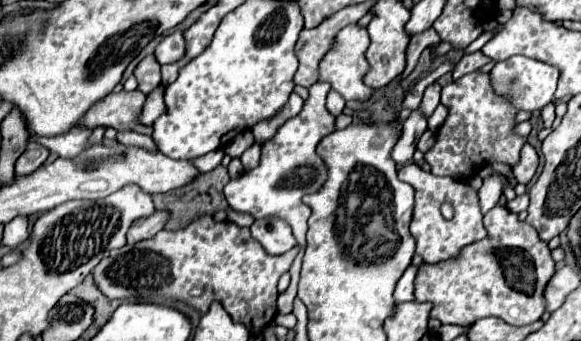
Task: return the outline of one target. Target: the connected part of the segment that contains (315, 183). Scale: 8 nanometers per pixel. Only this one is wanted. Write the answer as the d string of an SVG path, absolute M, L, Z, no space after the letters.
M316 82L314 86L310 86L310 96L304 102L302 112L298 116L290 118L276 132L274 138L270 138L268 142L262 144L260 164L254 170L244 172L240 178L230 180L226 184L226 188L224 188L226 200L236 212L248 212L254 218L276 216L276 218L286 220L294 230L294 236L298 240L300 251L289 269L290 284L287 290L280 294L277 299L277 313L282 315L291 313L293 310L293 302L297 296L300 279L302 258L306 249L306 222L308 222L312 210L310 210L308 204L302 202L302 196L316 192L326 180L326 168L324 168L322 160L316 154L316 144L324 136L334 132L334 116L324 106L328 90L330 90L328 82Z

